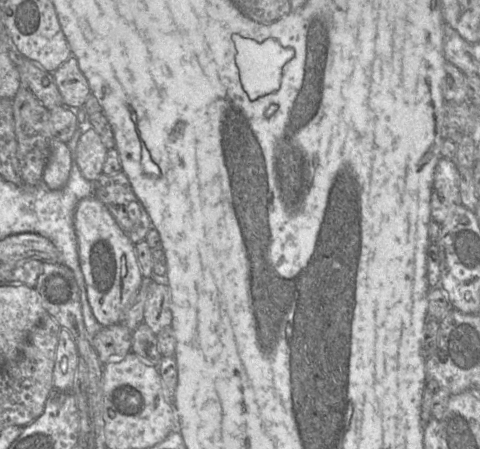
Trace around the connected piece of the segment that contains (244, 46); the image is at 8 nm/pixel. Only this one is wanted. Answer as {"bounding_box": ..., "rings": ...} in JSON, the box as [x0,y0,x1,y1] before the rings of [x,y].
{"bounding_box":[233,34,295,100],"rings":[[[239,34],[233,35],[235,44],[236,64],[239,68],[240,82],[250,100],[256,100],[279,89],[284,65],[295,56],[293,48],[282,46],[276,39],[268,38],[256,42]]]}

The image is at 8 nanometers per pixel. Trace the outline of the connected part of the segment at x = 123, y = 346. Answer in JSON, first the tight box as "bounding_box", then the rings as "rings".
{"bounding_box":[90,324,132,364],"rings":[[[114,324],[103,326],[90,338],[102,364],[122,358],[131,351],[132,332],[122,324]]]}

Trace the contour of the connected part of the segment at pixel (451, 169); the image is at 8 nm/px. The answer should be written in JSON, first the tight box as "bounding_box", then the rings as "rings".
{"bounding_box":[431,158,460,224],"rings":[[[441,158],[436,166],[431,194],[431,216],[440,224],[460,204],[459,173],[453,159]]]}

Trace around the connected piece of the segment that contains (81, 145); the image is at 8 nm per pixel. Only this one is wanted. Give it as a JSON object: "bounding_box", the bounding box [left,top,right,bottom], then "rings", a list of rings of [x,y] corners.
{"bounding_box":[75,128,107,182],"rings":[[[93,128],[81,134],[76,147],[75,162],[85,179],[94,182],[103,173],[107,151]]]}

